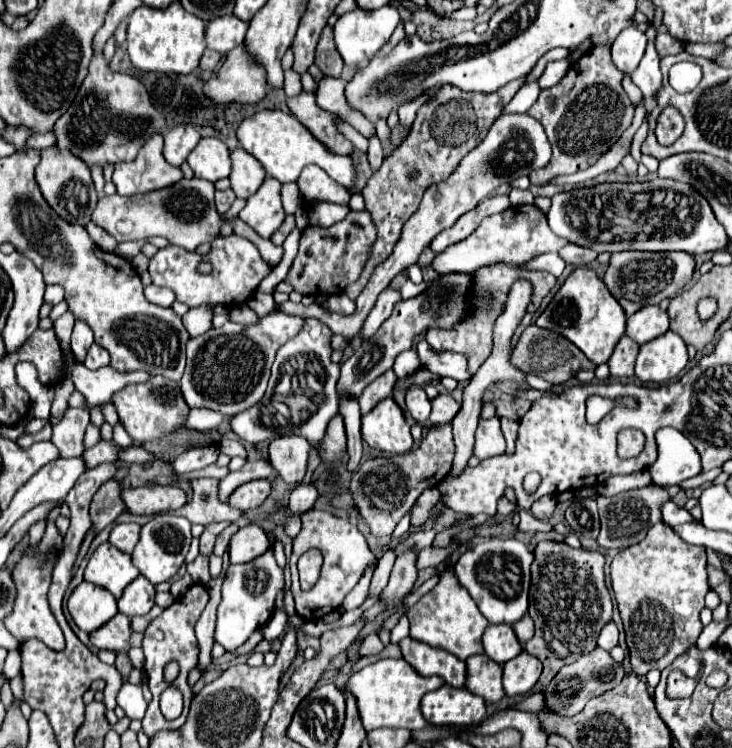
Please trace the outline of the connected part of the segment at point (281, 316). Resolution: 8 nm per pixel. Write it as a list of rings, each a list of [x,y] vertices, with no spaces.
[[[280,309],[270,311],[260,317],[254,325],[240,325],[228,321],[220,329],[210,329],[188,341],[188,363],[184,377],[180,381],[182,395],[190,407],[206,407],[220,411],[226,417],[234,417],[250,407],[254,407],[266,391],[270,377],[270,367],[274,363],[276,351],[304,329],[306,319],[300,315],[290,315]]]

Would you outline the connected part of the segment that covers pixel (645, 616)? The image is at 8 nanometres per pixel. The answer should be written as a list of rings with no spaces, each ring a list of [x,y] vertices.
[[[656,523],[646,539],[636,545],[622,549],[610,565],[612,589],[618,603],[620,617],[624,621],[626,645],[630,651],[630,665],[636,675],[646,675],[650,669],[666,669],[676,657],[684,655],[700,637],[704,625],[700,621],[700,611],[704,609],[704,595],[708,593],[708,573],[706,573],[706,549],[686,543],[670,525]]]

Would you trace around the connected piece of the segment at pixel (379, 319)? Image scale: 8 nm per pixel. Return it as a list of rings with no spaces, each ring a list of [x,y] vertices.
[[[386,287],[386,289],[378,295],[378,301],[376,301],[374,309],[370,311],[370,315],[366,317],[366,321],[364,321],[362,329],[360,329],[362,341],[368,341],[368,339],[378,331],[378,327],[390,317],[392,307],[394,307],[396,301],[400,301],[400,293],[394,291],[394,289],[390,289],[390,287]]]

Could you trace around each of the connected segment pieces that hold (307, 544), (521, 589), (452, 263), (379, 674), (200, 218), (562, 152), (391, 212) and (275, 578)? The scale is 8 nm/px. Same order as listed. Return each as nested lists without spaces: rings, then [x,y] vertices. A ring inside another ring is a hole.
[[[316,509],[304,513],[302,515],[302,531],[292,539],[292,554],[288,561],[292,581],[291,592],[294,595],[294,603],[296,603],[296,615],[310,621],[310,619],[324,617],[326,613],[330,613],[334,609],[340,609],[346,595],[356,587],[356,583],[362,579],[366,569],[370,565],[374,565],[376,561],[378,559],[370,551],[364,535],[348,519],[336,517],[328,511],[316,511]],[[310,547],[316,547],[322,551],[324,565],[322,565],[318,583],[310,591],[302,591],[300,583],[298,583],[297,562],[300,555],[304,551],[308,551]]]
[[[490,539],[468,549],[454,565],[454,573],[458,577],[458,583],[470,593],[470,597],[476,601],[480,613],[490,621],[490,625],[514,623],[528,609],[530,561],[534,561],[532,551],[528,551],[522,541]]]
[[[520,205],[520,207],[510,207],[506,213],[488,217],[486,221],[482,221],[482,225],[470,237],[450,245],[446,251],[436,255],[436,259],[432,261],[432,267],[438,273],[452,273],[452,271],[468,273],[468,271],[476,271],[478,267],[488,267],[492,263],[520,265],[540,253],[558,251],[562,249],[562,245],[566,245],[566,241],[562,241],[562,237],[552,233],[552,229],[548,227],[546,215],[536,205]]]
[[[380,659],[358,673],[354,673],[346,685],[350,693],[354,693],[360,709],[360,719],[366,731],[374,731],[380,727],[402,727],[410,731],[428,729],[430,723],[424,721],[420,711],[420,701],[428,691],[440,689],[444,681],[440,677],[422,677],[416,673],[404,659]]]
[[[198,177],[180,179],[178,183],[174,183],[166,189],[156,189],[156,191],[132,195],[132,197],[122,197],[118,193],[106,195],[106,197],[98,199],[96,209],[92,213],[92,221],[98,227],[106,229],[120,243],[158,235],[158,237],[168,239],[172,245],[184,247],[188,251],[196,251],[196,247],[202,243],[212,243],[220,235],[222,225],[232,225],[236,235],[242,235],[242,237],[254,241],[254,245],[258,247],[262,257],[266,257],[266,261],[274,261],[274,265],[278,265],[284,255],[282,247],[276,247],[272,241],[258,237],[258,233],[250,225],[246,225],[240,217],[224,219],[216,211],[216,205],[214,205],[214,183],[210,183],[206,179],[198,179]]]
[[[592,47],[586,55],[592,57],[585,57],[585,54],[574,64],[574,67],[569,68],[566,77],[552,89],[544,89],[538,97],[538,101],[534,103],[534,107],[530,107],[530,115],[534,119],[538,119],[548,135],[548,141],[552,145],[552,159],[546,167],[536,169],[534,173],[530,173],[530,181],[534,185],[548,185],[548,181],[556,175],[568,175],[568,173],[576,173],[582,169],[588,169],[590,165],[594,165],[618,139],[620,135],[630,127],[632,123],[632,115],[634,115],[634,105],[630,103],[626,91],[622,89],[622,79],[624,73],[616,69],[614,63],[610,63],[610,47]]]
[[[524,77],[516,79],[514,83],[508,83],[500,87],[496,93],[464,93],[462,89],[456,89],[452,85],[442,87],[436,97],[432,95],[420,109],[412,123],[410,135],[406,141],[384,159],[382,167],[374,173],[374,177],[368,181],[368,185],[362,189],[366,209],[370,209],[376,229],[378,229],[378,241],[374,243],[374,253],[370,261],[366,263],[366,269],[362,271],[362,277],[358,283],[350,285],[346,289],[346,295],[356,301],[356,297],[366,287],[372,271],[376,265],[380,265],[394,249],[404,221],[418,209],[418,201],[422,199],[422,193],[442,179],[446,179],[462,161],[466,153],[470,153],[488,133],[494,117],[498,117],[504,109],[504,105],[514,97],[514,93],[524,85]],[[472,107],[472,113],[470,113]],[[418,171],[420,175],[414,181],[408,181],[408,173]]]
[[[272,549],[250,563],[230,565],[222,585],[222,601],[218,607],[218,619],[214,629],[214,643],[220,643],[228,653],[236,651],[256,629],[264,627],[274,613],[278,593],[284,589],[284,571],[276,563]]]

